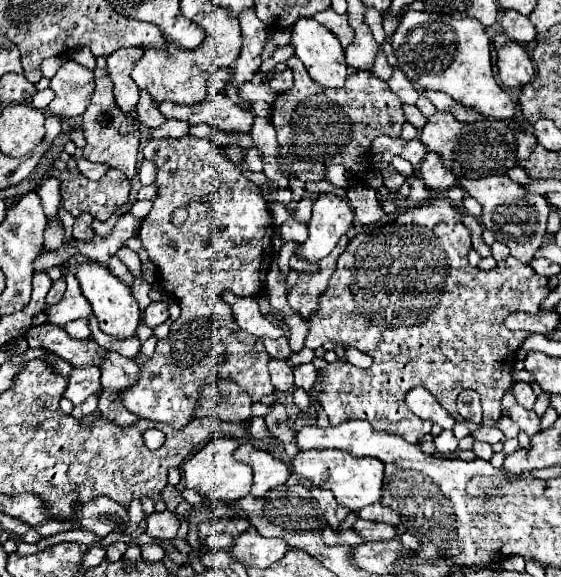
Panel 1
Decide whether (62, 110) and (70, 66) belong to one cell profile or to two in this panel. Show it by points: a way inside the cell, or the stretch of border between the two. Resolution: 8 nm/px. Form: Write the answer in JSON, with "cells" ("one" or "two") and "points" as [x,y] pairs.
{"cells":"one","points":[[67,88]]}

